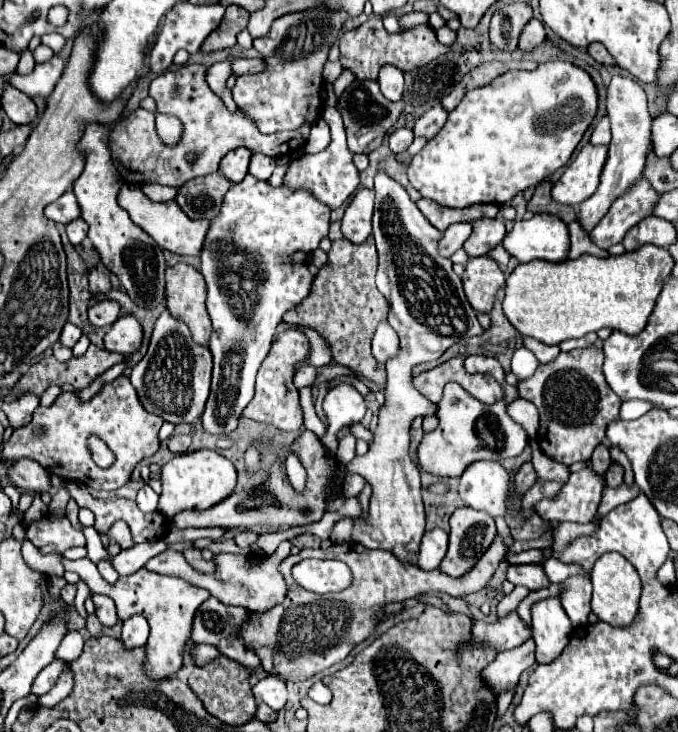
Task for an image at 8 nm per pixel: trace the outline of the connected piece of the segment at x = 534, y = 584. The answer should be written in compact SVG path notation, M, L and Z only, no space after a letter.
M514 564L508 568L506 578L514 586L528 586L530 590L540 590L550 586L550 580L540 564Z

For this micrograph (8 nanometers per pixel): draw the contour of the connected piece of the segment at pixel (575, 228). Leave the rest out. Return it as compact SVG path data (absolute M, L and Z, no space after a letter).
M578 218L572 220L568 224L570 230L570 258L578 258L582 254L592 254L592 256L608 256L606 252L602 252L602 248L598 248L592 238L588 238L588 232L580 226Z

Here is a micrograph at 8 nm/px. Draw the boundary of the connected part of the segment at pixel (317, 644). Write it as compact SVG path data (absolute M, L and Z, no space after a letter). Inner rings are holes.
M496 536L496 540L492 542L492 546L482 554L482 558L476 562L476 566L468 572L468 574L462 574L460 578L452 578L440 570L432 570L432 572L426 572L426 570L420 570L418 566L412 566L412 564L402 564L398 558L394 558L392 552L384 552L384 550L370 550L370 548L364 548L360 546L358 542L348 542L348 544L332 544L330 548L326 550L300 550L300 554L290 554L282 564L280 564L280 574L284 576L286 580L286 586L288 586L288 598L284 598L284 602L280 606L274 606L272 610L266 610L264 614L252 614L248 610L248 618L244 622L244 626L240 628L240 638L246 642L246 648L252 650L260 662L262 662L262 668L268 672L268 674L276 674L278 678L282 678L284 682L304 682L308 680L310 676L314 676L316 672L322 672L322 670L328 670L330 666L334 664L340 664L342 660L346 660L346 656L352 652L352 648L360 642L364 642L374 630L376 626L380 624L382 616L384 616L384 604L390 604L390 602L404 602L408 598L418 598L426 592L446 592L450 596L466 596L466 594L474 594L478 590L482 590L492 574L496 572L500 560L506 556L508 552L508 546L504 542L502 536ZM304 558L350 558L350 568L352 568L352 574L354 574L354 582L350 588L338 592L338 594L314 594L314 592L306 592L304 588L300 588L294 580L292 580L292 574L290 574L290 568L294 564L298 564L300 560Z

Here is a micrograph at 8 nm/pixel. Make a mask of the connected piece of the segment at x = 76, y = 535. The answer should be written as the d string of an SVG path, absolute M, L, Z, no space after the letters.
M46 514L40 522L28 526L26 536L38 548L46 544L54 544L60 552L74 548L74 546L86 546L84 534L72 528L68 518L54 518L50 514Z

